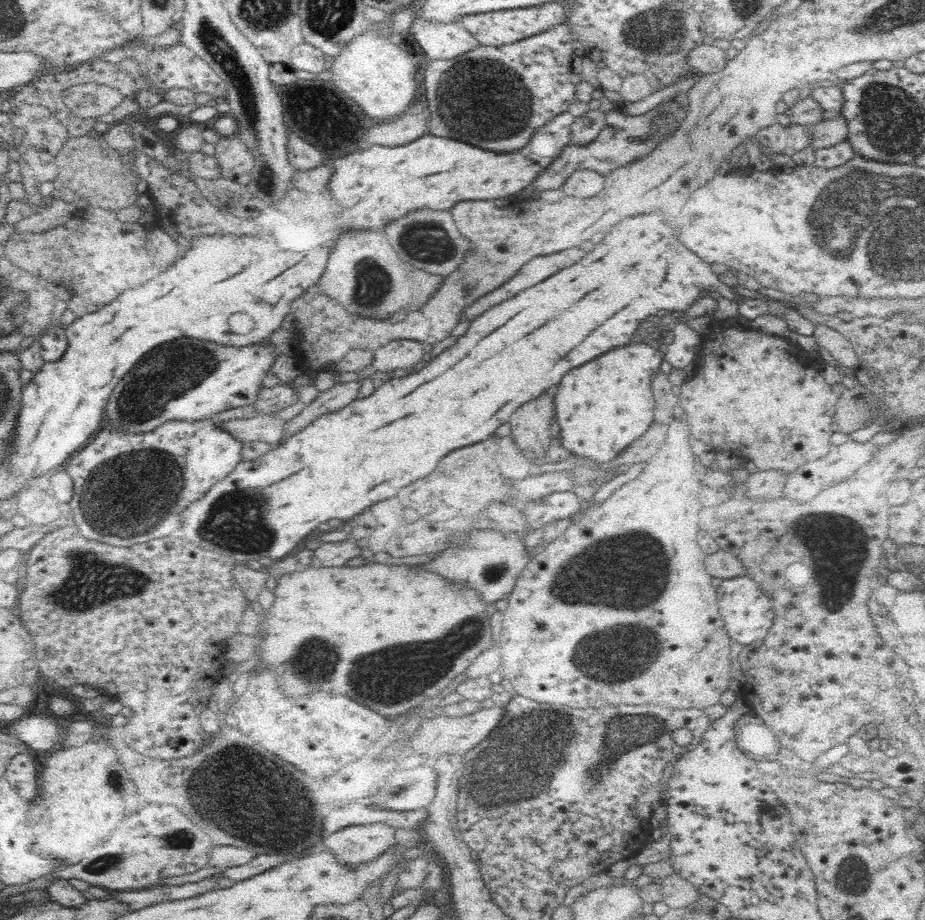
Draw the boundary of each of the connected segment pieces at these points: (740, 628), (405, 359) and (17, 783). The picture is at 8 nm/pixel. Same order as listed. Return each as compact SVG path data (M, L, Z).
M747 575L724 580L718 588L718 604L725 631L732 641L743 646L764 639L774 622L775 613L770 598L760 589L760 585Z
M393 340L373 352L371 373L386 378L388 373L398 368L412 368L424 363L427 355L421 342L413 340Z
M18 754L16 758L12 758L10 764L8 764L6 778L22 798L32 800L36 796L38 770L36 770L36 764L30 756Z

